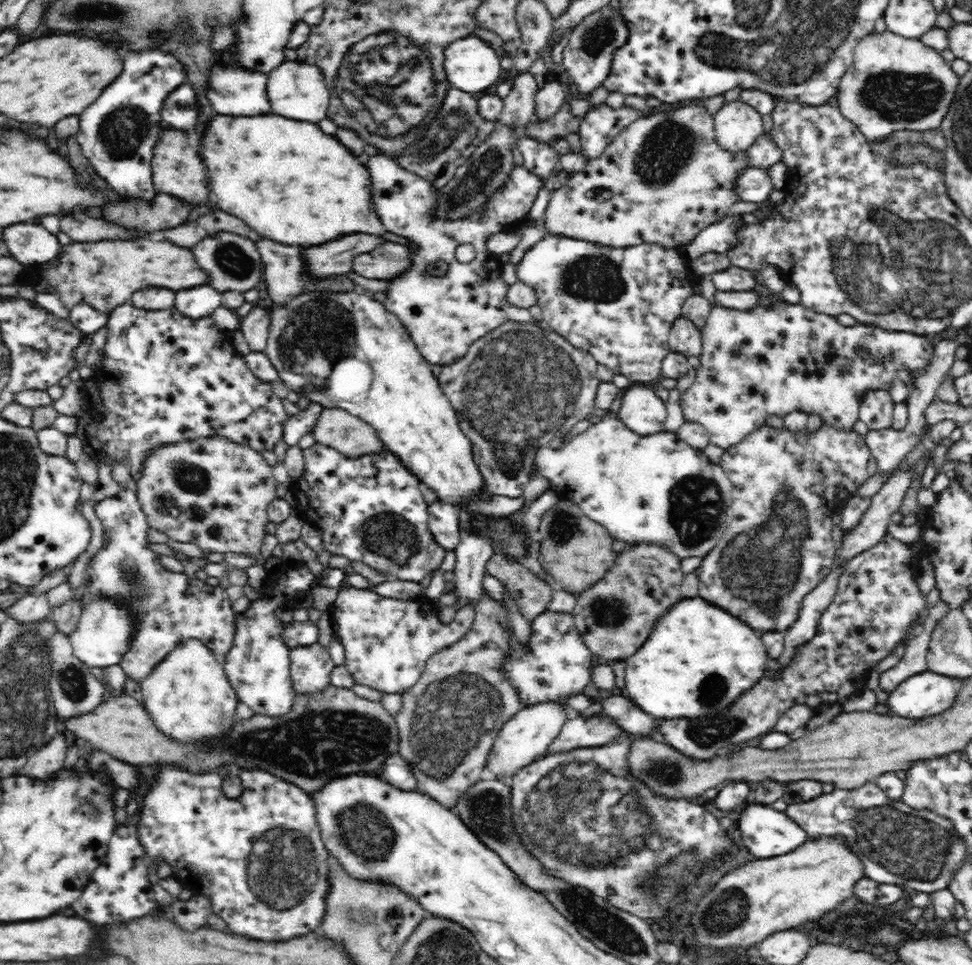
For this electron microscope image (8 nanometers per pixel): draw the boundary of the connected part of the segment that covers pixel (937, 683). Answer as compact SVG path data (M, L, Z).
M926 671L898 684L884 705L890 715L921 719L946 710L955 696L952 677Z

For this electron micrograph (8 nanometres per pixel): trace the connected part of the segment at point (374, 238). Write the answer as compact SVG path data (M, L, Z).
M351 232L330 240L326 244L308 248L306 257L312 275L316 277L330 276L336 273L352 271L354 258L366 252L380 248L386 242L384 235L368 232Z

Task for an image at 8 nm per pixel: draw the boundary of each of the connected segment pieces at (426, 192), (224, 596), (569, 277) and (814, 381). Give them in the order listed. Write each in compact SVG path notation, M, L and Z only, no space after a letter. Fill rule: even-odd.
M376 154L370 156L364 162L364 168L368 168L370 174L370 202L374 216L384 225L386 231L410 238L408 245L412 247L412 259L414 264L396 278L390 280L386 300L383 303L393 315L396 315L409 335L412 337L421 355L431 364L441 366L452 364L457 358L464 356L469 344L478 340L487 332L499 327L505 320L530 321L528 308L510 306L506 300L508 284L501 277L501 267L495 254L488 251L486 243L492 234L512 230L515 224L528 216L538 192L542 187L540 179L532 174L524 166L514 166L510 178L506 178L506 187L496 194L492 194L490 202L484 206L480 214L472 214L468 218L460 220L434 220L429 210L435 205L435 190L430 187L425 178L410 171L394 157ZM460 244L472 244L475 250L475 258L471 262L459 262L456 259L455 250Z
M123 488L114 497L106 497L105 499L95 503L93 506L95 515L102 521L103 530L106 532L106 542L100 550L96 550L84 572L86 572L84 580L86 580L85 592L90 594L90 598L98 599L103 596L104 599L111 600L120 608L124 608L127 612L131 612L132 616L132 634L129 638L128 648L122 654L119 666L125 672L127 678L134 682L142 682L147 676L152 674L158 664L161 664L176 647L186 642L186 640L199 640L204 643L206 648L212 651L212 654L222 663L225 656L232 648L234 636L236 634L236 613L230 605L230 594L228 594L227 586L209 581L192 582L195 577L188 576L183 572L172 572L162 564L162 556L158 552L154 552L150 548L150 540L148 540L148 532L150 532L150 524L148 523L146 513L140 506L137 493Z
M546 234L542 240L538 240L534 246L530 246L524 252L522 260L516 264L516 278L521 283L524 283L526 287L533 290L535 305L542 310L546 327L558 331L560 335L567 337L568 341L576 348L590 353L598 361L598 364L605 364L614 374L622 374L628 377L633 384L655 382L662 377L662 362L671 352L668 340L672 325L681 317L683 302L689 296L698 292L696 286L698 277L692 272L690 262L682 258L682 254L680 254L680 248L682 247L666 247L666 245L661 245L660 243L645 242L616 248L593 243L592 241L578 240L575 237Z
M782 300L744 310L713 306L700 331L703 344L699 356L701 364L692 386L681 394L680 406L684 420L702 424L710 442L724 450L768 427L768 422L764 422L767 416L784 419L792 412L818 416L825 428L839 432L854 431L854 424L860 419L860 407L868 392L888 391L894 386L900 370L922 374L935 359L935 344L931 335L890 332L862 324L844 326L837 317L814 312L800 303Z

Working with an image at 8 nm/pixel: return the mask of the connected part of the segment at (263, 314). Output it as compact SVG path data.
M252 306L252 309L244 318L241 318L240 330L251 351L264 351L269 335L268 329L271 323L270 310Z

